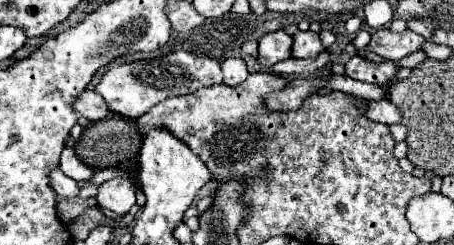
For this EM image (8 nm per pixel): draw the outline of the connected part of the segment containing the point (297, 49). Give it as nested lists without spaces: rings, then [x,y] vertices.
[[[296,31],[292,37],[292,57],[302,59],[302,57],[316,57],[318,53],[324,51],[320,35],[312,31]]]

